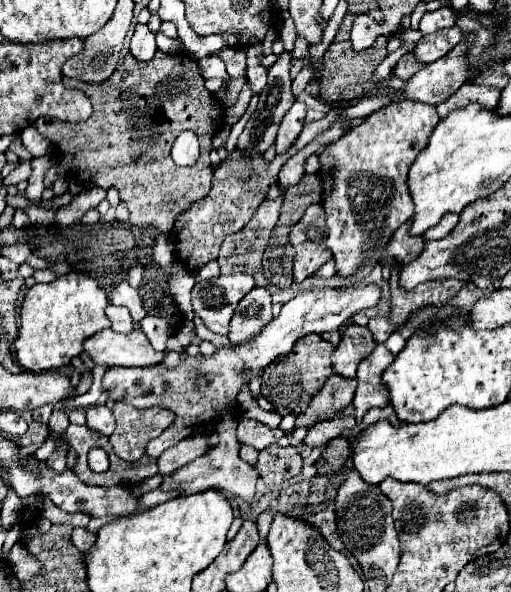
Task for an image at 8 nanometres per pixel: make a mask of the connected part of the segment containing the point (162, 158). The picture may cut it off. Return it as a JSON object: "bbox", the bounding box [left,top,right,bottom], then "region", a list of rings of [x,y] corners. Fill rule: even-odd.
{"bbox":[35,50,225,232],"region":[[[159,50],[155,58],[149,62],[139,62],[131,54],[127,54],[123,64],[105,82],[87,84],[87,82],[73,80],[73,78],[63,78],[63,82],[67,88],[77,88],[85,96],[89,96],[93,104],[93,116],[77,124],[61,122],[55,118],[39,118],[35,126],[61,152],[59,154],[61,164],[65,166],[67,174],[73,178],[79,178],[83,184],[93,184],[103,190],[115,188],[131,212],[131,224],[135,226],[149,224],[149,226],[159,228],[161,232],[171,232],[179,214],[185,212],[193,202],[201,200],[209,192],[211,138],[219,130],[219,126],[225,122],[225,112],[219,104],[215,106],[211,92],[207,92],[205,80],[199,74],[197,62],[189,54],[185,56],[181,52],[165,54]],[[183,130],[195,132],[203,144],[201,158],[197,166],[193,168],[181,168],[171,160],[171,146]]]}

